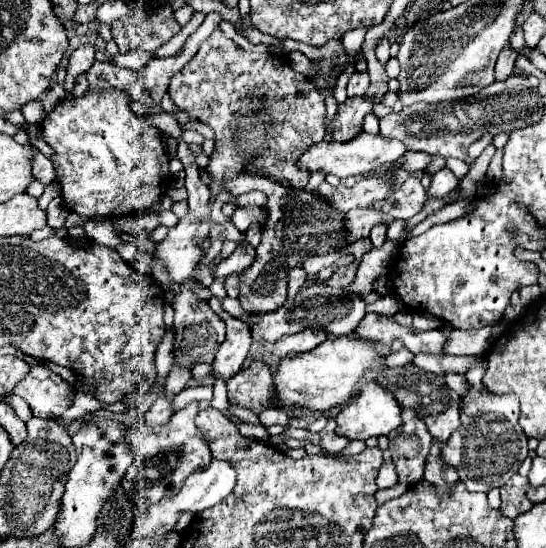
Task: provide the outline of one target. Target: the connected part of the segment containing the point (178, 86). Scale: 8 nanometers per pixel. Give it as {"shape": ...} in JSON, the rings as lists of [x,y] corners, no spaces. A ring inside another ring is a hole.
{"shape":[[[214,29],[168,87],[168,95],[180,111],[214,131],[214,151],[206,167],[210,177],[208,207],[214,205],[216,195],[228,193],[224,183],[240,175],[266,175],[274,183],[288,181],[292,189],[304,189],[310,173],[298,167],[300,157],[324,137],[324,95],[306,77],[292,77],[286,63],[280,63],[280,71],[286,73],[278,73],[276,55],[268,55],[268,51],[254,53],[252,59],[250,51],[234,45],[222,29]],[[254,65],[268,65],[270,69],[254,71]],[[242,103],[256,103],[258,107],[242,111]]]}

